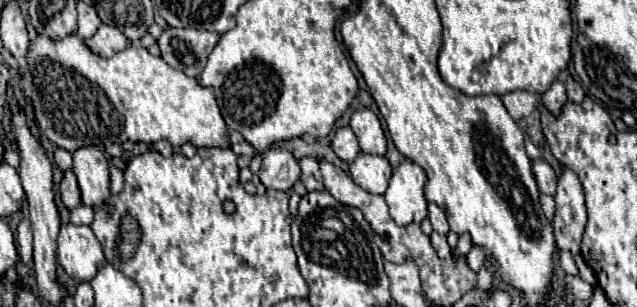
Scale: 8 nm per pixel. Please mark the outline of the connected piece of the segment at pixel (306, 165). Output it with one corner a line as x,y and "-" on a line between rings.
301,157
301,183
307,187
307,191
321,191
323,189
323,177
319,171
319,163
313,157

